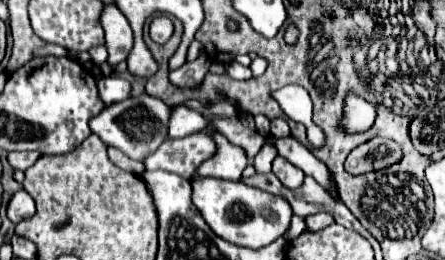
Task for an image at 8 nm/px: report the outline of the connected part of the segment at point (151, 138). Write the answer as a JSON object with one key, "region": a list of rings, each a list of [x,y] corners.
{"region":[[[139,94],[139,96],[131,96],[131,98],[125,98],[123,102],[115,102],[107,106],[101,114],[91,118],[89,126],[93,134],[97,134],[107,146],[121,150],[131,160],[143,160],[167,140],[169,110],[173,110],[173,106],[165,104],[163,100],[149,94]]]}

